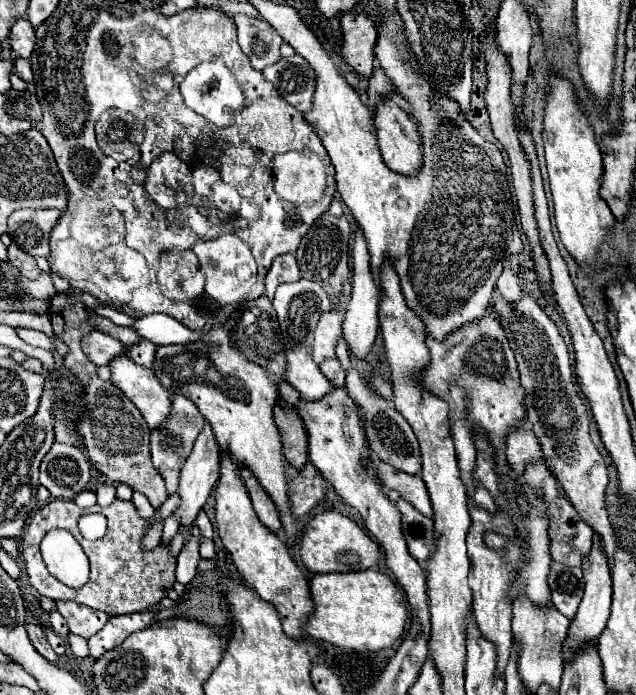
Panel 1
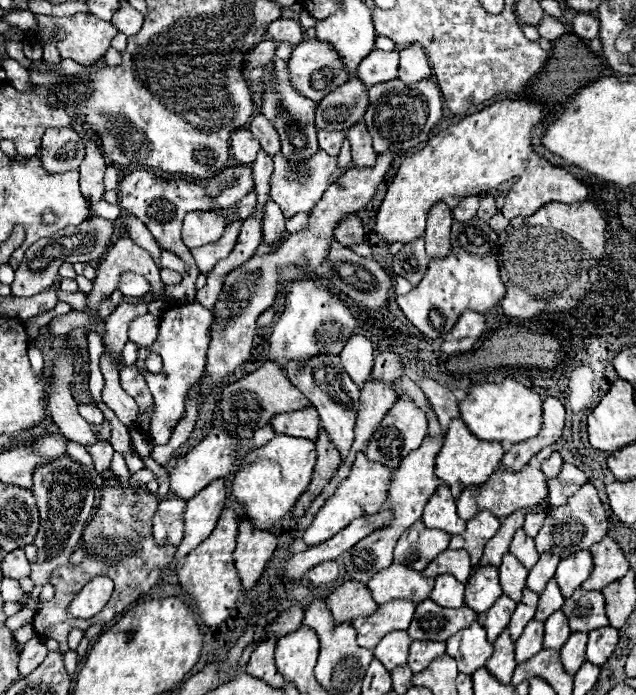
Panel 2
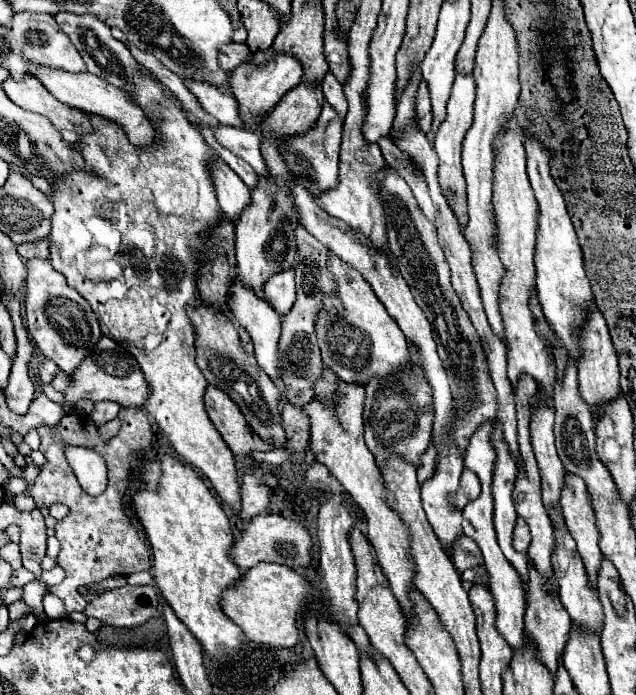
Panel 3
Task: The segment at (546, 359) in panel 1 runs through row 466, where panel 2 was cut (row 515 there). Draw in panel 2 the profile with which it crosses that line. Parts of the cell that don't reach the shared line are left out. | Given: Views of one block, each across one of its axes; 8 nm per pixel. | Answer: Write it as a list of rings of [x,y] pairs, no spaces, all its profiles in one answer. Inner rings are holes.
[[[584,484],[574,496],[568,498],[564,506],[552,508],[548,512],[548,518],[534,540],[536,540],[536,550],[540,554],[552,552],[564,558],[578,550],[588,550],[592,544],[600,542],[606,536],[606,532],[608,532],[608,520],[606,520],[606,510],[598,498],[598,492],[592,484]]]

